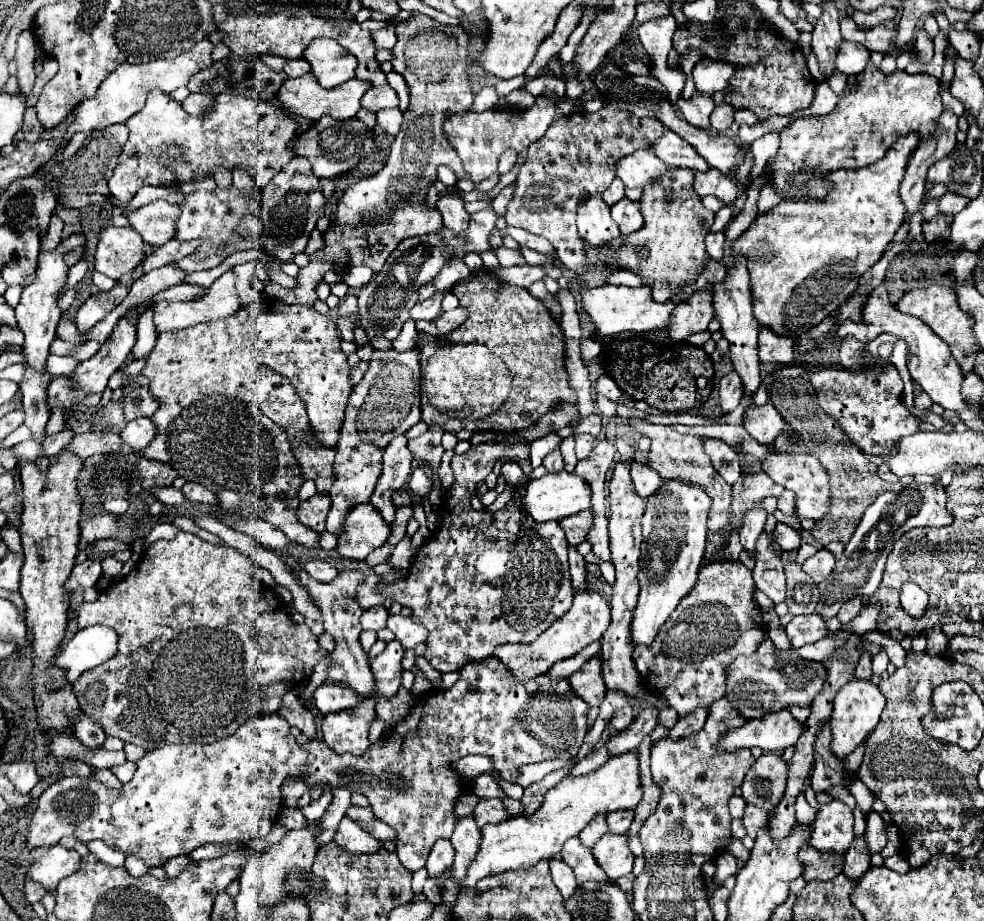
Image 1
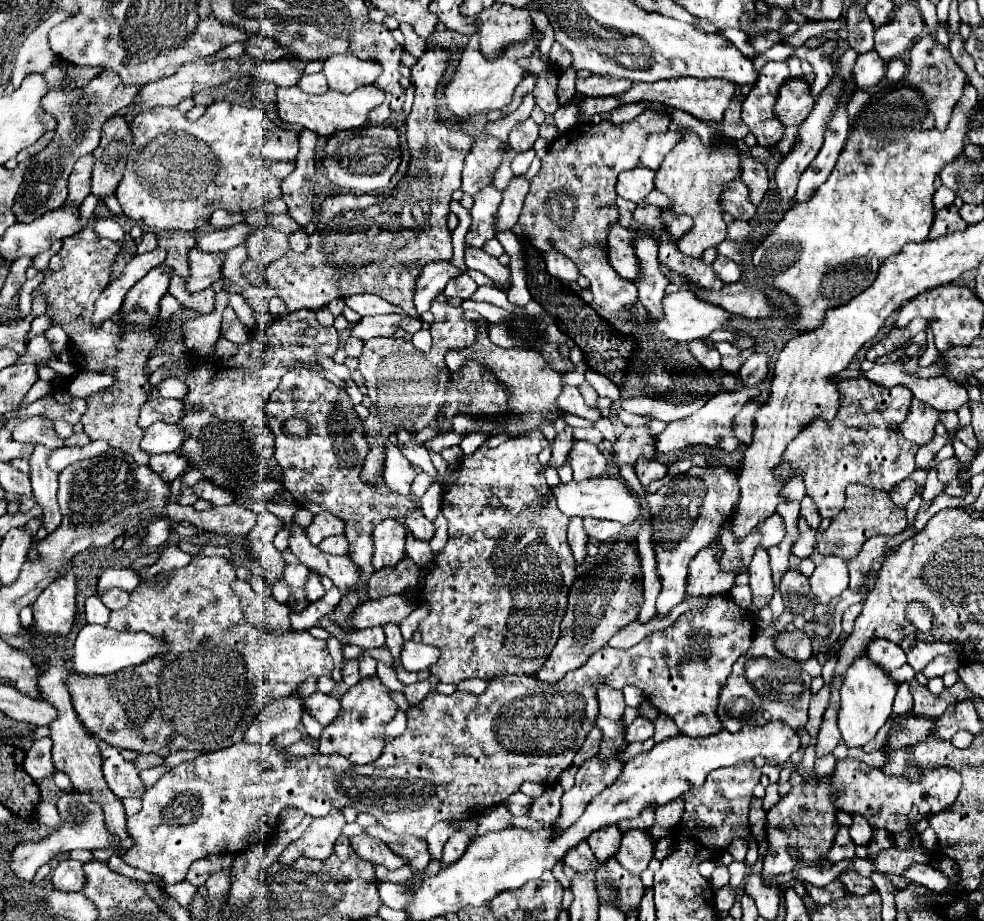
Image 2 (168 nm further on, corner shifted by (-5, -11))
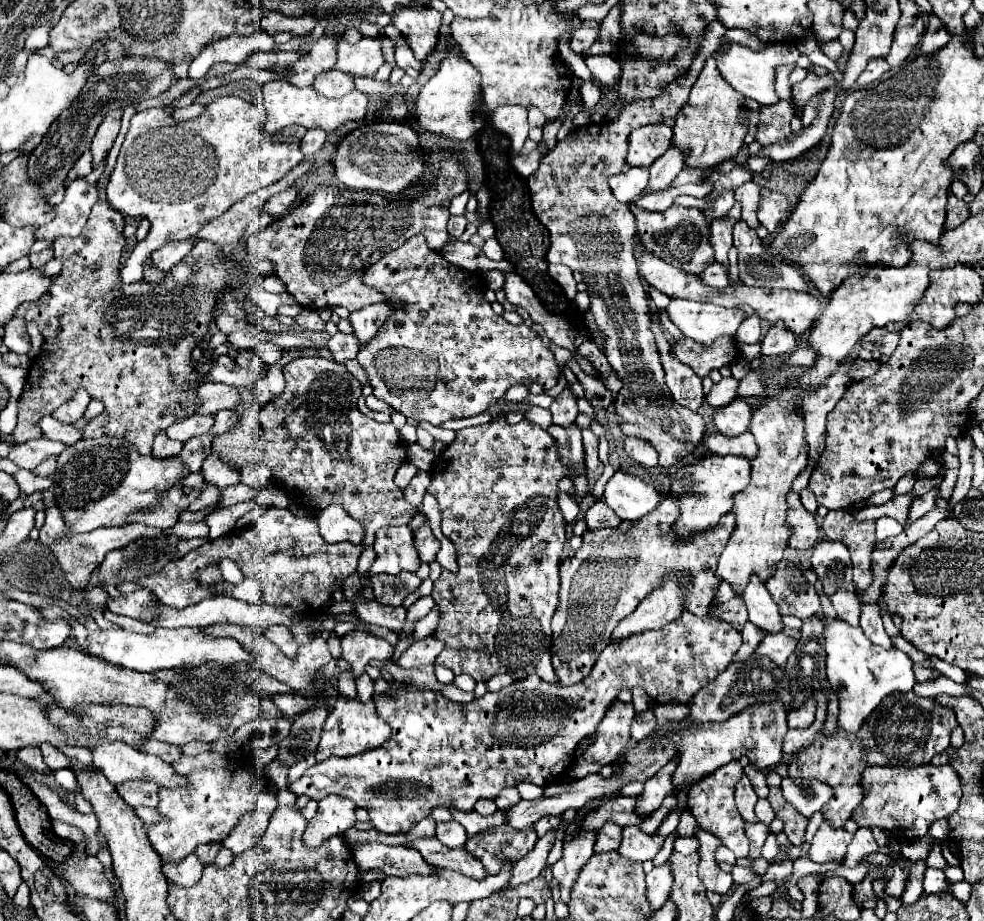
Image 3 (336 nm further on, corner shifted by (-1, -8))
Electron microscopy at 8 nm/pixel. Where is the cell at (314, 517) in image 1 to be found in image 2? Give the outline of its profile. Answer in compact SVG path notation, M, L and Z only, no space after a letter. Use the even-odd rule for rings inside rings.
M319 512L319 514L313 518L311 526L307 528L307 536L309 536L309 540L317 546L317 544L321 544L327 536L339 534L339 532L343 532L343 530L345 530L343 520L339 520L339 518L333 516L331 512Z

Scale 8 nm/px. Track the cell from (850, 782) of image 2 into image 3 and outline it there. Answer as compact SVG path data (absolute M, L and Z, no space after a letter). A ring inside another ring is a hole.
M923 765L915 769L903 767L871 767L863 779L863 789L867 789L861 809L853 813L853 821L859 827L881 827L885 831L897 833L899 839L919 839L925 837L931 825L943 817L951 817L957 811L961 799L959 773L951 765Z

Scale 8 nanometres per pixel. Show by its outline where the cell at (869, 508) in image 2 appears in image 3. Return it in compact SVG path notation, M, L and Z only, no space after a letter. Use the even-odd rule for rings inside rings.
M849 509L829 511L823 519L823 531L827 539L843 541L851 551L853 561L853 583L859 595L871 585L871 547L875 545L875 523L853 523L853 513Z

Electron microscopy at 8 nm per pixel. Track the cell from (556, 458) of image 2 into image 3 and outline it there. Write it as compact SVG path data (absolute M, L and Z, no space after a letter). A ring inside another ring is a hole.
M565 385L565 389L561 391L561 395L551 403L549 409L553 413L553 423L555 425L569 427L575 421L579 409L577 409L577 399L575 399L573 391L569 389L569 385Z

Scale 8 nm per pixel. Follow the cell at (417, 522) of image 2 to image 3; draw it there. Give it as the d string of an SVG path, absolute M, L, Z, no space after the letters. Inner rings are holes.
M421 527L419 531L415 531L415 545L419 549L419 557L423 563L431 563L435 561L435 555L441 547L441 543L435 539L435 535L431 533L429 527Z

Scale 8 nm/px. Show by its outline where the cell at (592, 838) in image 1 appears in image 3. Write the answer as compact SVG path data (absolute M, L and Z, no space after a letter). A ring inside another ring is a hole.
M605 823L601 829L599 829L599 835L597 835L597 841L595 841L595 853L607 853L607 851L613 851L613 849L619 849L619 841L621 841L621 827L615 825L615 823Z

